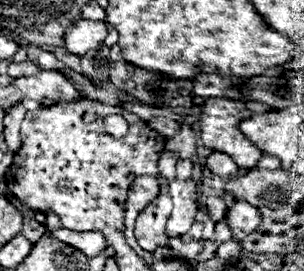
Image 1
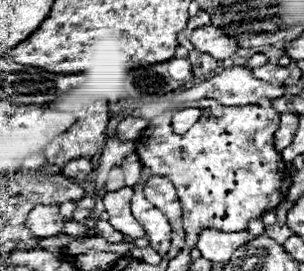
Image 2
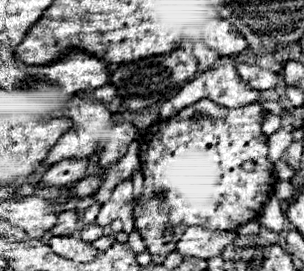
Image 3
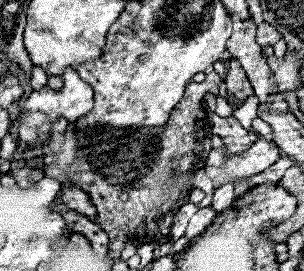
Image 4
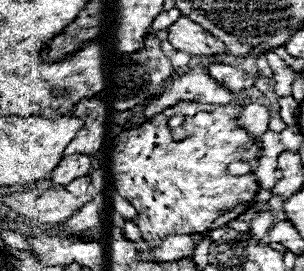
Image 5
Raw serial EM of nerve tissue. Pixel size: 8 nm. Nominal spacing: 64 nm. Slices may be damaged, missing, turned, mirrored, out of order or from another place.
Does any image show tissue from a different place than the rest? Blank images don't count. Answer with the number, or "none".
4

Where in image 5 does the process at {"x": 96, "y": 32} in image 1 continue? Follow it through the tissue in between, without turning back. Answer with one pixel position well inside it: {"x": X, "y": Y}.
{"x": 188, "y": 37}

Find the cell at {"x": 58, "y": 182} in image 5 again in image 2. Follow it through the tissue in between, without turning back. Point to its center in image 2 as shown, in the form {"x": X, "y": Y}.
{"x": 78, "y": 170}

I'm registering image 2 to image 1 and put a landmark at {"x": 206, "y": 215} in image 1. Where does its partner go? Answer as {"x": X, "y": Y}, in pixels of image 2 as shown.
{"x": 97, "y": 217}

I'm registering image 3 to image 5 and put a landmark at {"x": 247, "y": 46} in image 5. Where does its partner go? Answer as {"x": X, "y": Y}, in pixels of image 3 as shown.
{"x": 268, "y": 43}

